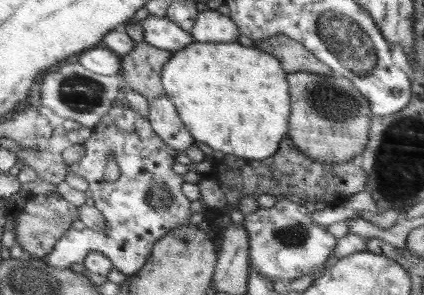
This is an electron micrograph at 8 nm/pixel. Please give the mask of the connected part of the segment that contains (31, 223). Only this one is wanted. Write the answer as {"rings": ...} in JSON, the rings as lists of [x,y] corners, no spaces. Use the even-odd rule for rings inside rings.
{"rings":[[[51,193],[50,195],[30,196],[27,205],[20,213],[17,213],[17,244],[27,250],[36,258],[47,258],[55,250],[59,241],[73,229],[73,223],[81,220],[81,207],[73,205],[71,201],[63,199],[63,195]]]}

